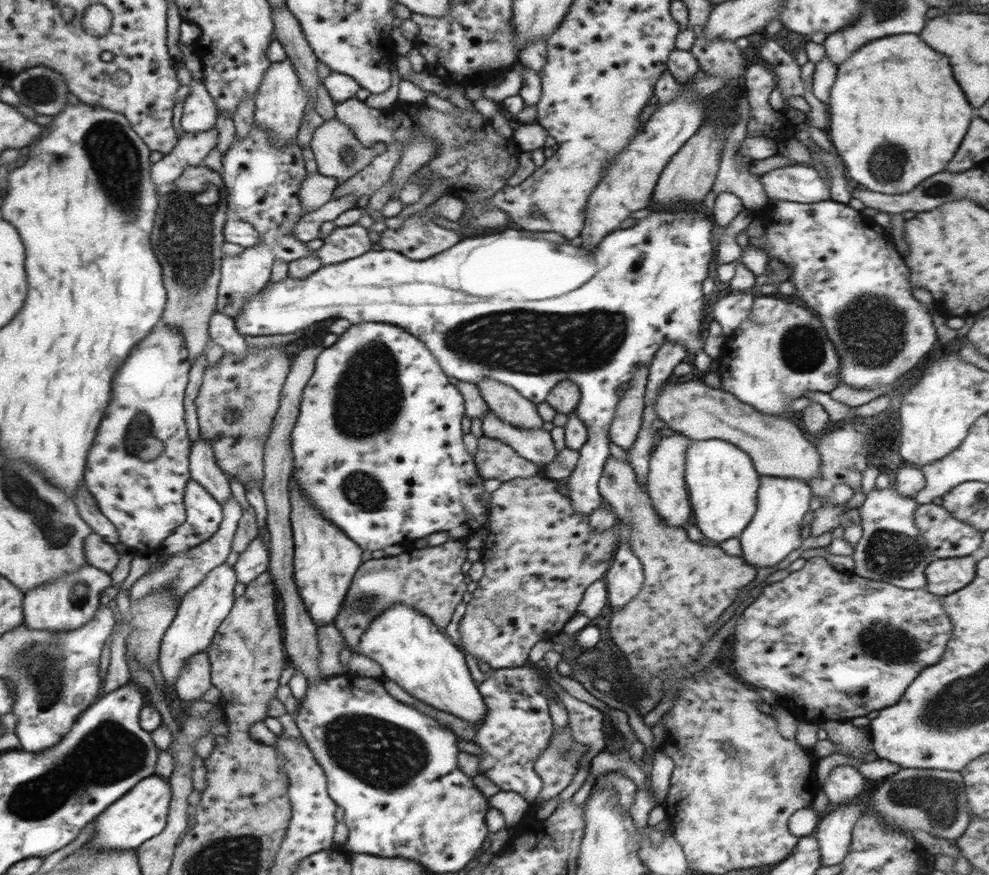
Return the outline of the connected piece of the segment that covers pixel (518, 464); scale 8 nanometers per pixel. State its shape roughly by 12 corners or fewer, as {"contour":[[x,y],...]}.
{"contour":[[482,435],[475,465],[485,480],[542,473],[509,444]]}

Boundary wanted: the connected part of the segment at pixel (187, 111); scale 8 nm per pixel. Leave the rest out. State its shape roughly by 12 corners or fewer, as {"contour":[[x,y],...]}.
{"contour":[[203,83],[185,98],[184,132],[216,126],[219,110]]}

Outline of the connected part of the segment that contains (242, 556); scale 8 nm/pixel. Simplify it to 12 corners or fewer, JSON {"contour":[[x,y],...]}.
{"contour":[[258,535],[233,565],[249,582],[268,571],[268,544]]}

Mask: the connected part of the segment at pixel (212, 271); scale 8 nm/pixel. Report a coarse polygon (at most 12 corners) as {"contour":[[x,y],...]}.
{"contour":[[185,166],[160,195],[162,322],[193,360],[212,343],[227,187]]}

